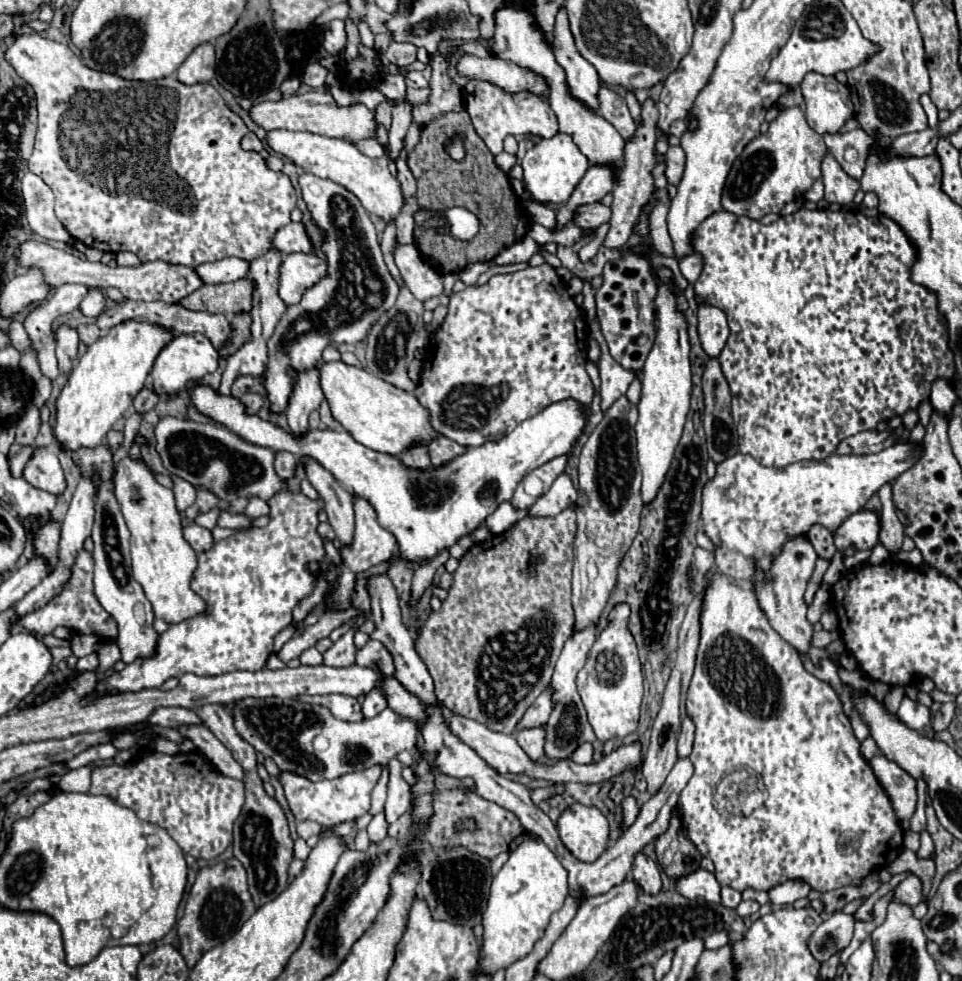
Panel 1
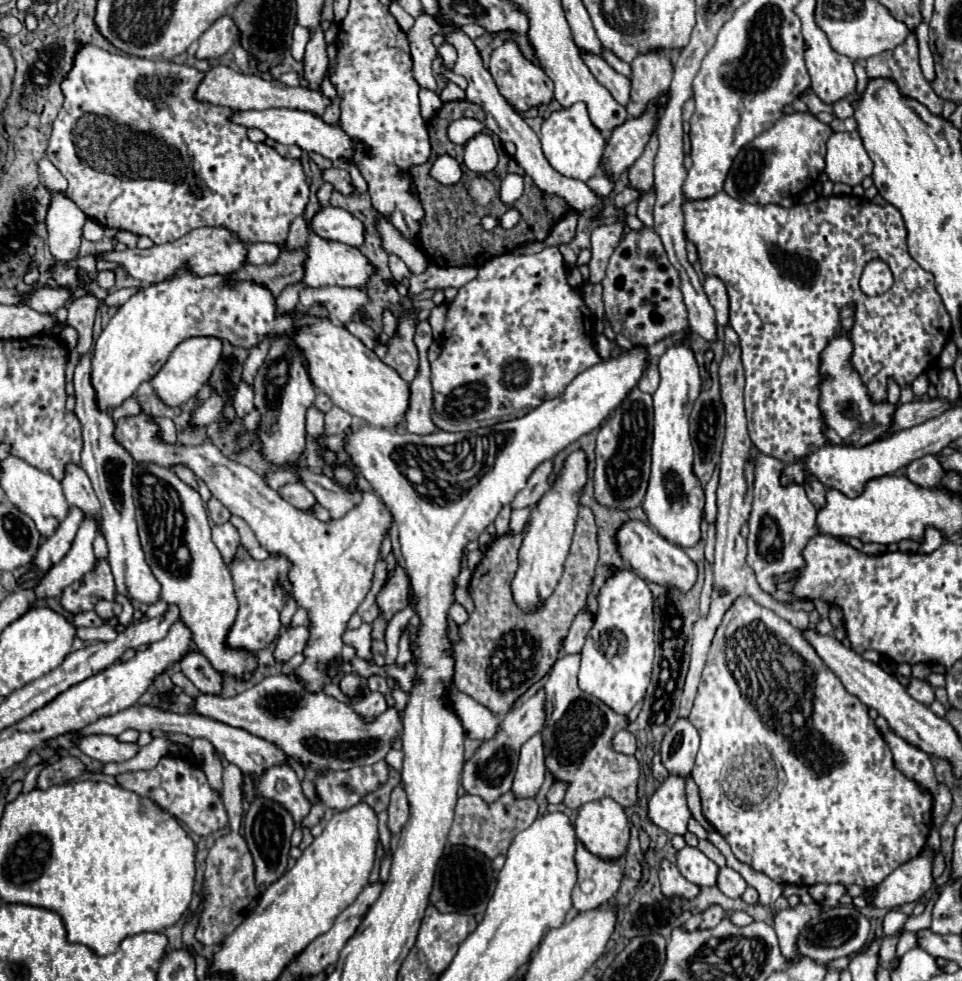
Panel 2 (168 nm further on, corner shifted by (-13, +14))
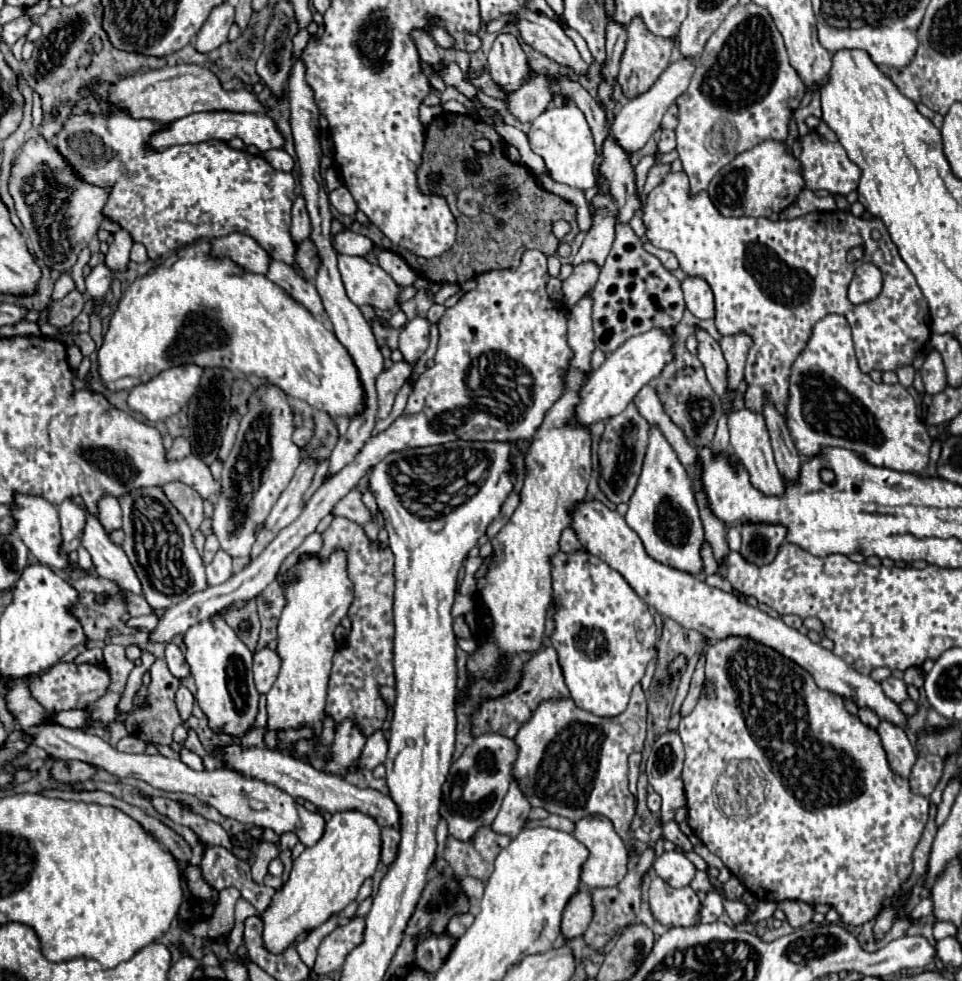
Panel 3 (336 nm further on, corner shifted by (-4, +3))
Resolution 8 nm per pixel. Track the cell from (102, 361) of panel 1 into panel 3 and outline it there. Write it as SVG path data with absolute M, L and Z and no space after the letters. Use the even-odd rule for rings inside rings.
M209 241L187 245L167 259L161 267L151 269L125 291L109 321L103 345L97 351L99 379L109 391L131 391L167 367L195 363L201 367L227 367L247 377L255 375L265 379L281 387L289 397L303 399L317 411L327 411L333 419L355 417L365 409L363 383L347 349L339 343L333 331L325 329L321 321L291 299L281 287L271 283L265 275L241 271L229 259L211 257Z

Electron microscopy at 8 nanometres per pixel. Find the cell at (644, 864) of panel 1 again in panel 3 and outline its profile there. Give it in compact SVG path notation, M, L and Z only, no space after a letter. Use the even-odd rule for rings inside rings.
M653 875L649 887L649 905L653 917L667 927L689 927L699 923L699 897L691 887L675 889Z

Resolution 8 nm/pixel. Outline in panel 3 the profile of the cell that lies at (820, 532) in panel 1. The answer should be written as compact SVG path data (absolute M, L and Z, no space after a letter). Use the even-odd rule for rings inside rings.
M767 405L763 409L763 417L765 417L769 437L771 437L775 463L777 463L781 475L787 481L795 483L799 479L799 471L801 471L801 457L795 451L795 443L793 443L789 431L787 431L785 419L773 405Z

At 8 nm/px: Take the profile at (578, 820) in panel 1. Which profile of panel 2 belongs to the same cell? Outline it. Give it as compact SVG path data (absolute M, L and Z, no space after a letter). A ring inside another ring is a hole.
M602 798L596 802L588 802L578 810L578 818L574 822L576 836L584 844L588 852L594 856L600 856L604 860L618 860L626 854L628 842L630 842L630 826L628 818L620 804L616 804L612 798Z

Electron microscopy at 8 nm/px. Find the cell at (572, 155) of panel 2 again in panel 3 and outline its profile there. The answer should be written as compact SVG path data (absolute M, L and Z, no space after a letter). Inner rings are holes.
M577 105L557 107L543 111L533 123L527 133L531 149L543 157L547 175L557 181L565 183L569 187L579 187L583 191L589 191L595 187L593 177L593 161L595 161L595 145L591 137L591 129L585 121L585 115L577 109Z

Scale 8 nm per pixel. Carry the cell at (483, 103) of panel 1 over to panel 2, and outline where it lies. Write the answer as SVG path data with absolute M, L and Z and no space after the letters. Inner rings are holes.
M506 40L502 46L498 46L494 52L492 52L492 60L490 60L490 66L488 66L496 86L500 88L500 94L520 112L526 112L528 108L532 106L540 106L540 104L546 104L552 100L554 92L554 84L552 80L546 76L546 72L532 64L530 60L524 58L524 54L520 52L518 44L512 42L512 40Z

